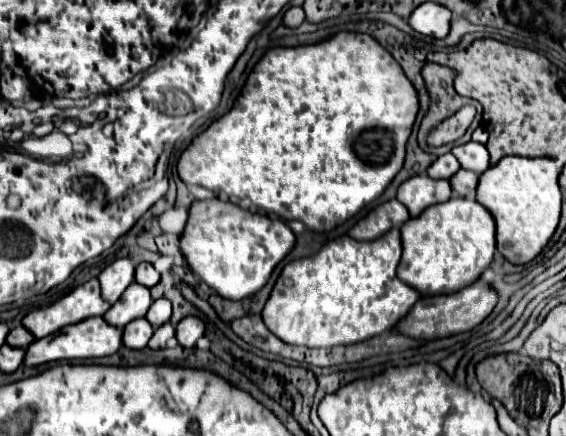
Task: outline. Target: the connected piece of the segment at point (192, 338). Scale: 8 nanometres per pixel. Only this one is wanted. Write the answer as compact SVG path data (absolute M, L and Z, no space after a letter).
M186 316L176 326L176 338L184 348L194 348L196 340L204 336L204 322L198 316Z

